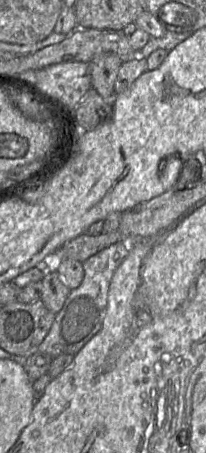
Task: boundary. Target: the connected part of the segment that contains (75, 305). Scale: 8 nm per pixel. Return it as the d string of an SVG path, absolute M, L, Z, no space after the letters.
M118 242L99 251L85 260L84 277L81 285L70 293L55 319L49 333L37 351L55 358L62 354L76 355L77 352L102 328L106 315L108 292L112 277L129 254L129 245Z

